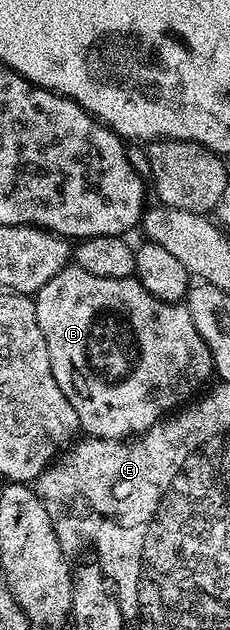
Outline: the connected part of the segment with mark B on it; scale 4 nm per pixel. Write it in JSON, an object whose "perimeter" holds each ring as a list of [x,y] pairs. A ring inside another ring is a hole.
{"perimeter":[[[67,265],[60,273],[56,273],[56,277],[52,277],[52,281],[48,281],[48,285],[44,285],[44,289],[40,289],[38,294],[33,296],[33,301],[36,309],[36,321],[40,325],[40,333],[44,333],[44,345],[48,345],[48,361],[52,361],[52,377],[56,377],[56,385],[60,385],[64,397],[68,397],[72,409],[76,409],[78,426],[87,436],[95,439],[121,439],[123,441],[129,440],[131,437],[137,437],[150,428],[153,423],[157,423],[159,419],[163,418],[166,412],[173,410],[178,405],[176,404],[178,400],[196,390],[206,378],[211,378],[214,362],[210,356],[208,345],[204,345],[200,333],[196,331],[196,325],[192,323],[190,310],[182,303],[160,301],[152,293],[148,293],[148,289],[144,289],[144,285],[138,282],[137,278],[92,277],[92,273],[88,273],[76,265]],[[126,309],[130,311],[130,317],[132,317],[136,329],[126,327]],[[154,333],[158,333],[160,339],[154,339]],[[118,367],[120,367],[120,375],[130,375],[130,369],[136,371],[132,375],[132,379],[126,381],[128,385],[122,385],[122,383],[118,385]],[[176,379],[178,379],[178,387],[162,387],[164,381],[168,381],[166,385],[172,385],[172,381],[176,381]],[[148,389],[150,389],[150,393],[154,389],[154,397],[152,395],[144,397],[148,393]]]}

